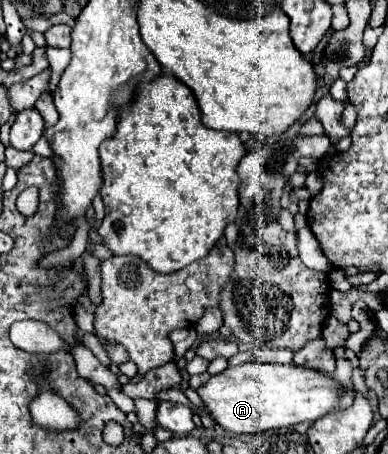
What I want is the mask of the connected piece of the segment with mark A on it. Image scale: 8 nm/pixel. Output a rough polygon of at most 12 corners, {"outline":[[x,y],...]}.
{"outline":[[229,366],[199,386],[231,434],[315,422],[347,408],[327,374]]}

